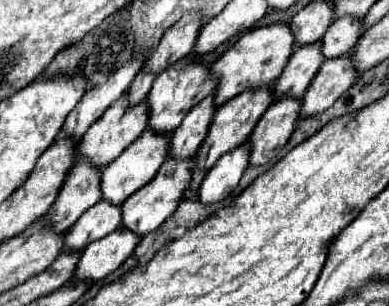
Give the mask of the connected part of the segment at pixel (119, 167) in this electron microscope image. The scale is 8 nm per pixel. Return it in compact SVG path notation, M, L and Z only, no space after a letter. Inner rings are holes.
M145 131L131 147L127 147L127 151L123 151L123 155L119 155L119 159L115 159L115 163L109 163L101 171L101 199L111 205L121 205L129 195L133 195L139 187L147 185L155 177L155 171L159 171L165 159L167 139L159 139L159 135L151 135L151 131Z

